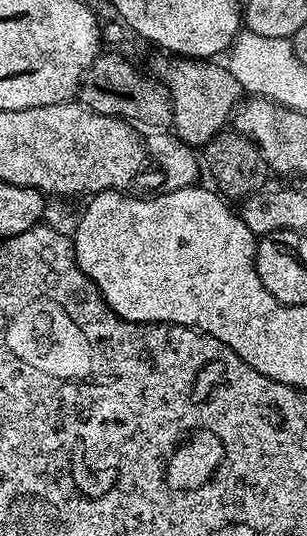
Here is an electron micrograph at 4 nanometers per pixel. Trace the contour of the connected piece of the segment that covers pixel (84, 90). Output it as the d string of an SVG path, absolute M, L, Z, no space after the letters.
M102 52L89 65L89 71L81 79L79 101L89 110L103 116L124 118L130 124L140 124L145 128L172 127L173 101L169 89L158 79L145 74L140 74L123 55Z

